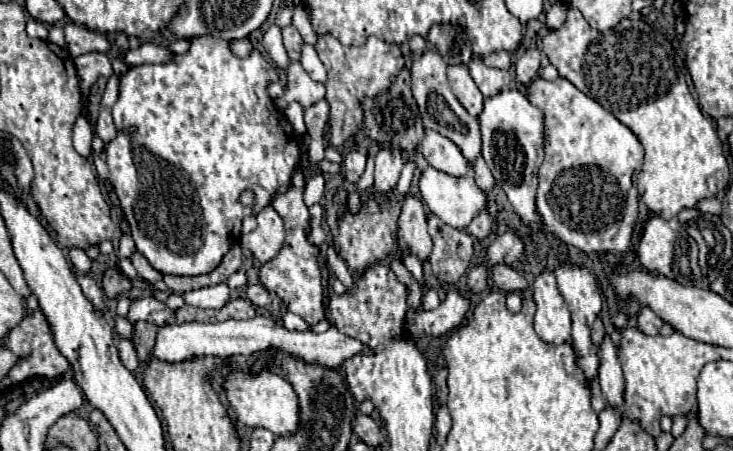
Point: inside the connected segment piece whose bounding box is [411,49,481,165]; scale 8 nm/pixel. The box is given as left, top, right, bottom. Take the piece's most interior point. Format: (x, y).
(440, 110)

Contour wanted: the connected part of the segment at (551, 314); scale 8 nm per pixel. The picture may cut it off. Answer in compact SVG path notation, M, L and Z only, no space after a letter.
M543 271L535 277L533 285L533 301L537 305L535 313L535 333L547 343L565 343L571 339L571 317L569 307L563 301L555 275L551 271Z

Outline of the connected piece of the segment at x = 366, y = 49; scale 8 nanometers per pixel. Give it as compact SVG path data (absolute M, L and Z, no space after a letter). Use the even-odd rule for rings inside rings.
M323 35L315 45L319 59L327 69L327 103L331 107L329 113L329 143L343 145L363 127L363 113L361 113L361 99L365 95L375 97L381 91L387 91L389 85L395 81L400 70L405 66L404 57L397 45L387 43L383 39L370 36L363 47L345 47L335 37Z

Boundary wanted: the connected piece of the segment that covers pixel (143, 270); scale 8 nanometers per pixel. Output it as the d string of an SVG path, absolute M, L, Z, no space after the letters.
M135 249L135 251L133 251L133 255L131 255L131 263L133 263L133 267L135 267L137 275L139 275L139 277L143 277L145 281L155 283L155 281L159 281L159 279L161 279L161 273L159 273L159 271L155 271L155 269L151 267L151 263L149 263L143 255L139 255L139 251L137 251L137 249Z

